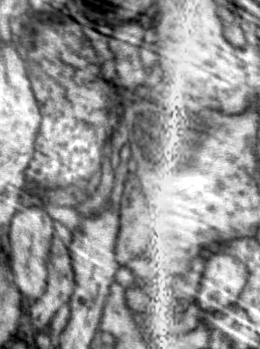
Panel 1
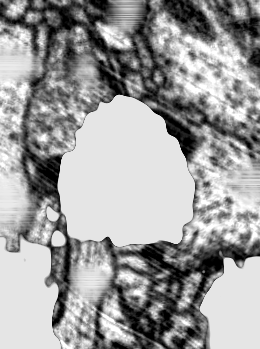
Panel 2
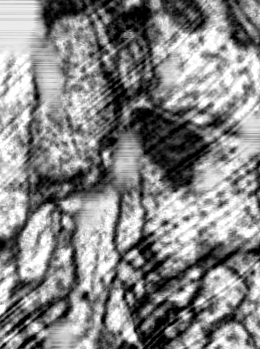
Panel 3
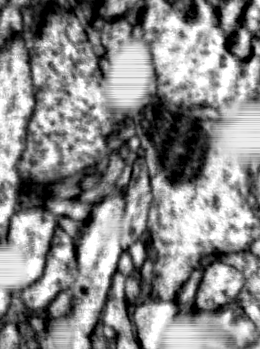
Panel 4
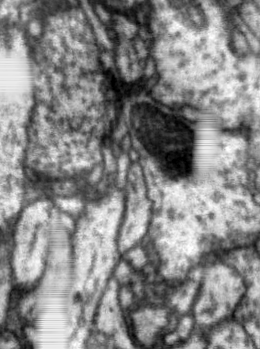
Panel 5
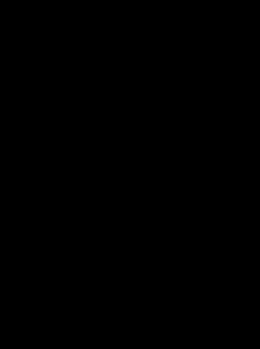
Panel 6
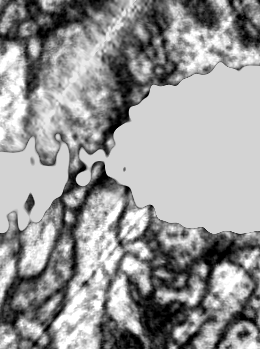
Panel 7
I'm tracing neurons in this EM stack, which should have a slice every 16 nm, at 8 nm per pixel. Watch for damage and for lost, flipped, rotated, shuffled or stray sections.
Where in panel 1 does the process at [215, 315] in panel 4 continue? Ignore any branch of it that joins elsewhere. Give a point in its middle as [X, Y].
[232, 333]

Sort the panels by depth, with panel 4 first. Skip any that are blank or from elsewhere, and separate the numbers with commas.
4, 1, 5, 3, 7, 2

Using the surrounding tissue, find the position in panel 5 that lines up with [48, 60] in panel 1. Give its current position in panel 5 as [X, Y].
[51, 45]

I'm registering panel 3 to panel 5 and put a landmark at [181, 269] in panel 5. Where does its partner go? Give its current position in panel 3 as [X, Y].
[178, 270]

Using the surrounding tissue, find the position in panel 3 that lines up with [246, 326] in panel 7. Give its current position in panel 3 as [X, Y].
[236, 330]

